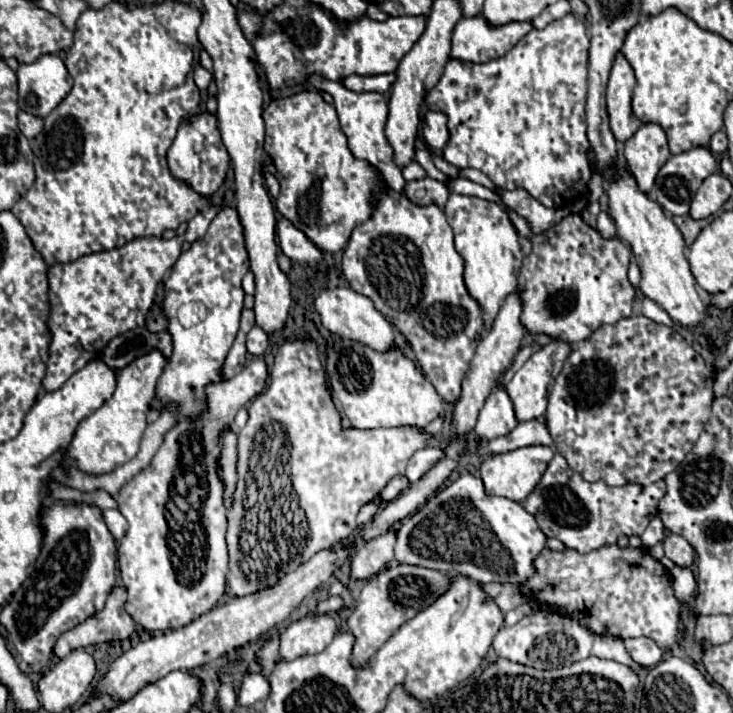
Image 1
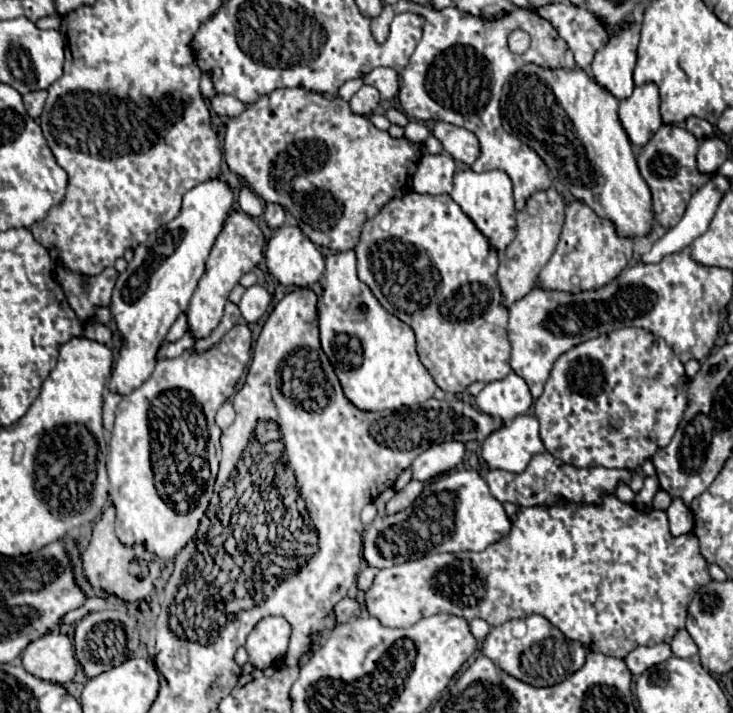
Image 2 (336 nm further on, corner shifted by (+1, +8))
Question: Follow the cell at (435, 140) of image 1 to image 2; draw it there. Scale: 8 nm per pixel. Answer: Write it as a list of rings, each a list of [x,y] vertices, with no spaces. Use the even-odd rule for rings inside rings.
[[[438,121],[434,131],[432,131],[440,143],[444,145],[444,149],[460,163],[464,165],[472,165],[476,161],[476,157],[480,155],[480,143],[478,137],[474,133],[470,133],[468,129]]]

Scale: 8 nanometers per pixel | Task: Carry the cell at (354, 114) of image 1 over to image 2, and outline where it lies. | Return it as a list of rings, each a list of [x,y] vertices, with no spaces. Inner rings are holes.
[[[362,85],[366,89],[360,89],[352,99],[350,99],[350,109],[358,115],[372,115],[376,109],[378,109],[378,103],[380,103],[380,93],[370,87],[370,85]]]

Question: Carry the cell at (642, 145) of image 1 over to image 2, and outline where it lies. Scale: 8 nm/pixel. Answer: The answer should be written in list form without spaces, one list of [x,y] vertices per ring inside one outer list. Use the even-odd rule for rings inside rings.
[[[644,83],[636,85],[634,93],[620,101],[618,117],[628,133],[632,145],[638,149],[648,143],[648,139],[658,131],[662,125],[660,119],[660,95],[656,83]]]

